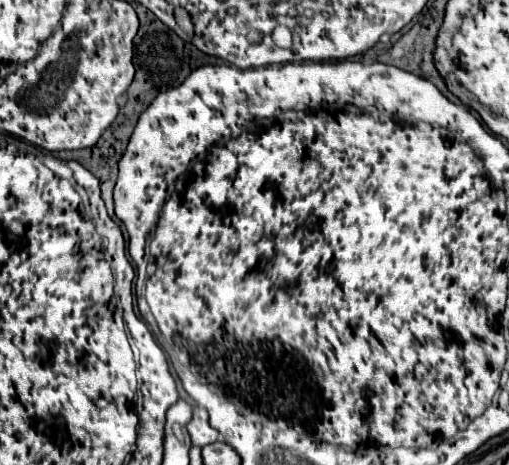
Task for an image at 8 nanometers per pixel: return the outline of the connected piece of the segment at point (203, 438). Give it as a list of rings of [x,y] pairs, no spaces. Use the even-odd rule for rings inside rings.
[[[193,408],[193,418],[191,422],[187,424],[187,430],[189,430],[189,436],[191,436],[191,442],[195,446],[205,446],[205,444],[211,444],[211,442],[217,442],[219,438],[219,432],[209,424],[209,414],[207,410],[203,408]]]

